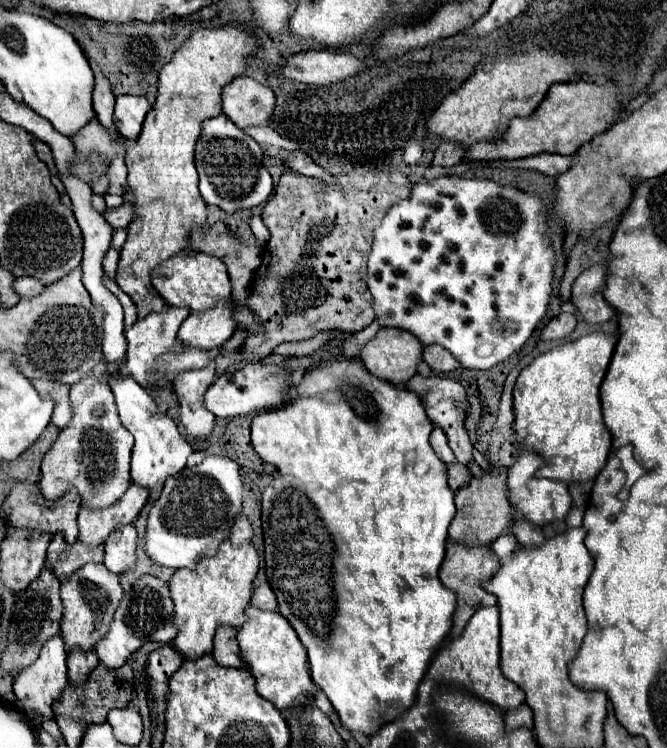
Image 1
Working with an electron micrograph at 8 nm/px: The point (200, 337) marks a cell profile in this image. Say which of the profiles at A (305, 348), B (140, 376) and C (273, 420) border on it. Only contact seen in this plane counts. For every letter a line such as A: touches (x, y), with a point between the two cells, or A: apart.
A: apart
B: touches (179, 328)
C: apart

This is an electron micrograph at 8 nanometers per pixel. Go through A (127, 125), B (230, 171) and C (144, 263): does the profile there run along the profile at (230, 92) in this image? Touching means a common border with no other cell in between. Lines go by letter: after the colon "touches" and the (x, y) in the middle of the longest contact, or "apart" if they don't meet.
A: apart
B: touches (233, 121)
C: touches (223, 87)

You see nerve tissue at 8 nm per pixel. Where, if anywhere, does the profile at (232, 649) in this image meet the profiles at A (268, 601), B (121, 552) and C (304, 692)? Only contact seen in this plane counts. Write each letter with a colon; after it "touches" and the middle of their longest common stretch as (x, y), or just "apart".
A: apart
B: apart
C: touches (240, 649)

